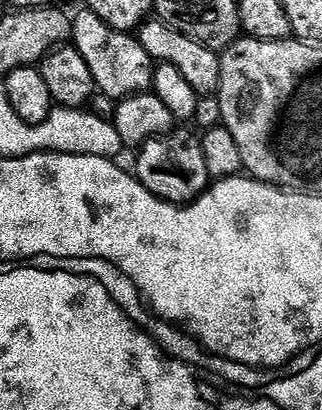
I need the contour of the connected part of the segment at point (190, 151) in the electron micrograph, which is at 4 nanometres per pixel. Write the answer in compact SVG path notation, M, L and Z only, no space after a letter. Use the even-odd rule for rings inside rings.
M174 130L168 136L159 136L141 145L137 156L135 175L145 189L155 198L167 204L184 206L191 204L210 187L211 177L207 170L207 158L203 158L203 146L200 139L189 132Z

